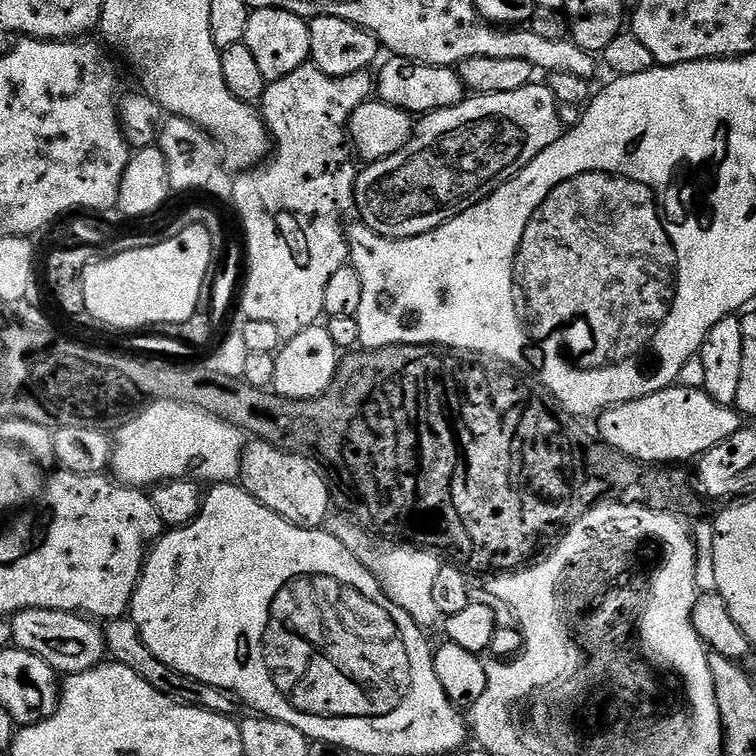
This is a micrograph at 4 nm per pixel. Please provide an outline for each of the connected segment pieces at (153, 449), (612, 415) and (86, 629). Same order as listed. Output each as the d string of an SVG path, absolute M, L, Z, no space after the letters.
M157 400L147 406L145 412L137 411L115 433L110 468L116 471L119 483L144 490L167 480L192 477L212 480L208 482L213 485L239 481L246 447L245 433L239 428L185 404Z
M673 386L641 400L619 404L598 417L599 439L610 447L623 449L631 460L657 466L676 466L679 460L692 460L714 446L726 442L742 427L742 417L735 407L719 404L699 388Z
M32 609L11 617L12 644L42 658L57 673L86 672L105 659L103 631L91 619L75 612Z

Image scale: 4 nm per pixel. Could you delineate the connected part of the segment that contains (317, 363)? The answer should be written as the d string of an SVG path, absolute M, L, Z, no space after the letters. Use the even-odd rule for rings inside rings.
M319 323L311 324L302 334L283 341L279 352L275 353L274 382L271 391L282 398L291 400L316 400L333 391L337 383L336 371L342 368L342 349L334 346L330 330ZM341 356L341 358L340 358Z

